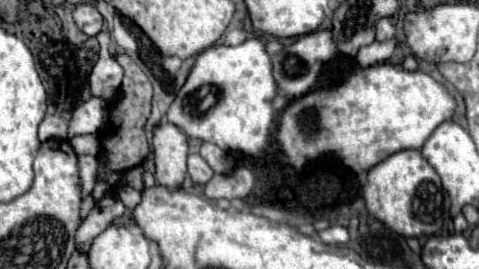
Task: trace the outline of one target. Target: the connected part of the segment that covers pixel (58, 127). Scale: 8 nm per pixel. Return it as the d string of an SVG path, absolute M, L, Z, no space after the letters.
M47 115L39 125L39 139L67 139L67 121L59 115Z

